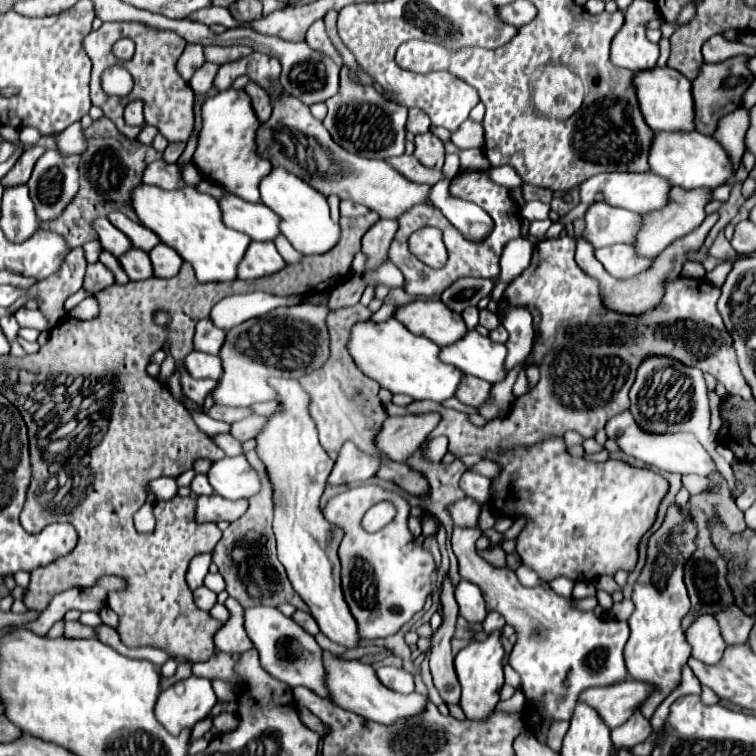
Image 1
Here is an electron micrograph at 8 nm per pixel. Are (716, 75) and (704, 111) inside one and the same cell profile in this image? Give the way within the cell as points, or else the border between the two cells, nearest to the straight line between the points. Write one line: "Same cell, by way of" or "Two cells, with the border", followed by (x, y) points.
Same cell, by way of (708, 93)

